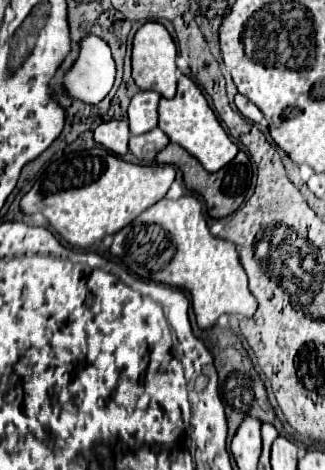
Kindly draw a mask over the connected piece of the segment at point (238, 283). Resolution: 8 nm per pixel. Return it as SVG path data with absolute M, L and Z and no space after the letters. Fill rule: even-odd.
M181 196L179 200L163 198L147 208L113 236L111 254L119 256L139 278L187 290L199 328L213 326L221 314L253 316L257 310L257 300L247 286L247 274L239 264L235 246L211 236L203 208L193 196Z

